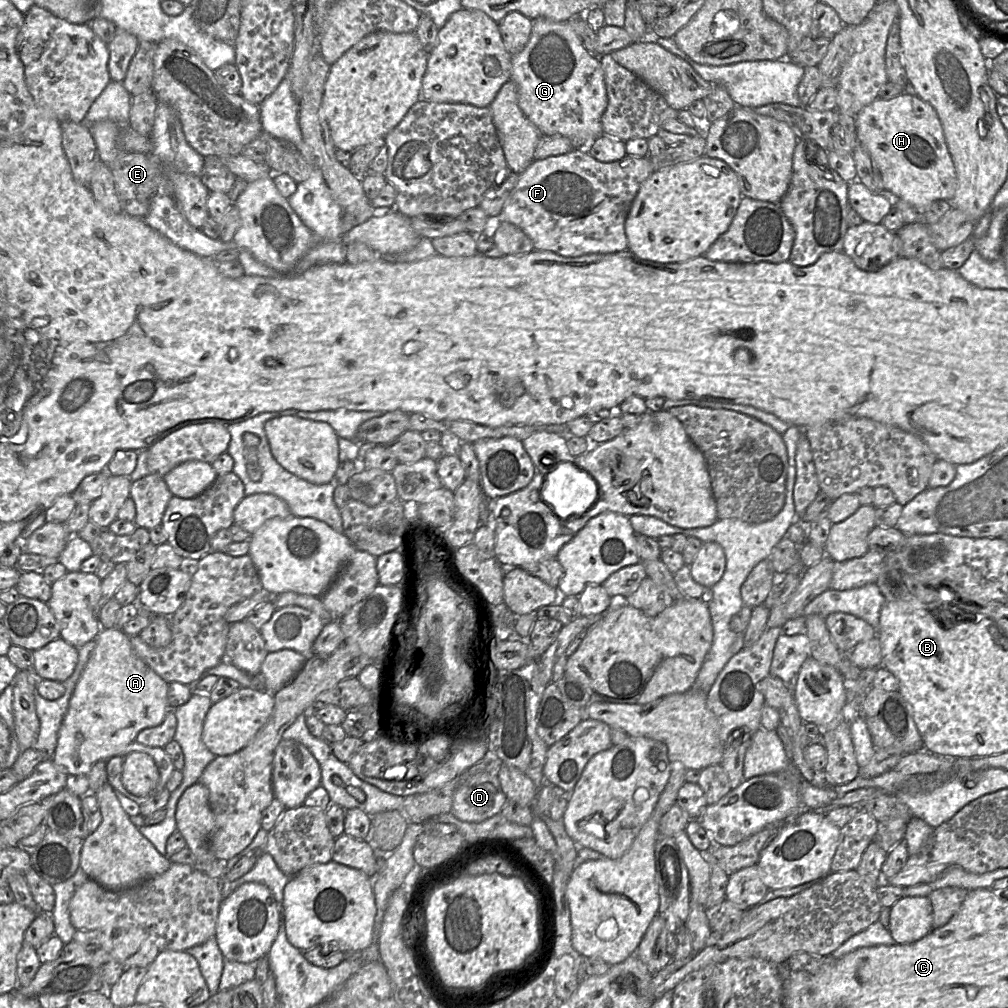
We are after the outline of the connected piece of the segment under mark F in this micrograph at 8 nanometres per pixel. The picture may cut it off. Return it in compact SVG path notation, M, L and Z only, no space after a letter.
M576 148L566 154L549 156L545 159L534 160L521 174L518 182L506 200L500 216L502 222L507 221L519 227L532 241L535 250L552 251L564 257L575 257L590 253L613 253L628 249L625 232L625 221L631 204L642 183L654 172L650 158L626 154L622 159L612 162L600 162L590 155L588 148Z

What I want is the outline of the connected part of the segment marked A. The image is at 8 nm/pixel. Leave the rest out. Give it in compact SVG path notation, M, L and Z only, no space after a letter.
M101 629L95 641L96 646L91 652L70 698L52 758L53 762L64 768L68 775L87 776L96 762L107 761L120 755L123 749L136 740L140 731L160 725L169 711L169 683L136 655L131 646L130 637L122 629Z

